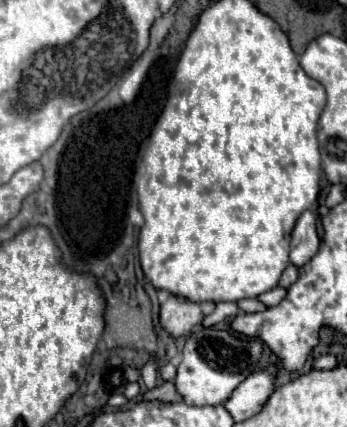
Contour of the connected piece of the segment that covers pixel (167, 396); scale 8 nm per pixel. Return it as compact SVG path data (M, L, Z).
M164 382L162 386L154 388L152 392L144 392L142 398L144 400L162 400L162 402L180 402L182 400L180 392L176 392L174 382Z

